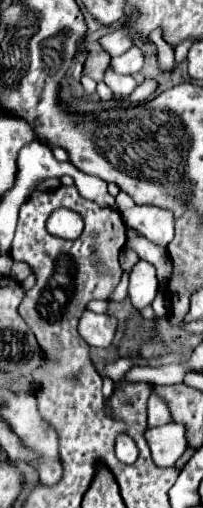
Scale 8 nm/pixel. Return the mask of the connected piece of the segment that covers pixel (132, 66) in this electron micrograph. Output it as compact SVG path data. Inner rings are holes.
M131 47L131 49L125 52L125 55L113 57L110 64L113 65L113 69L115 69L117 73L132 75L139 72L139 69L143 67L143 61L145 61L143 53L141 53L137 47Z

